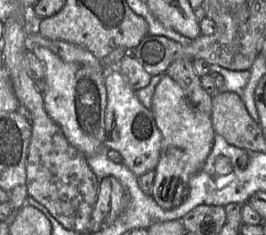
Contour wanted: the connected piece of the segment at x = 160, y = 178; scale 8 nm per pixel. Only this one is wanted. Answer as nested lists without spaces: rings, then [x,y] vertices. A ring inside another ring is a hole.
[[[166,74],[155,87],[150,110],[162,136],[151,197],[161,208],[169,210],[180,206],[187,198],[189,180],[201,170],[216,133],[210,116],[193,106],[179,84]]]

